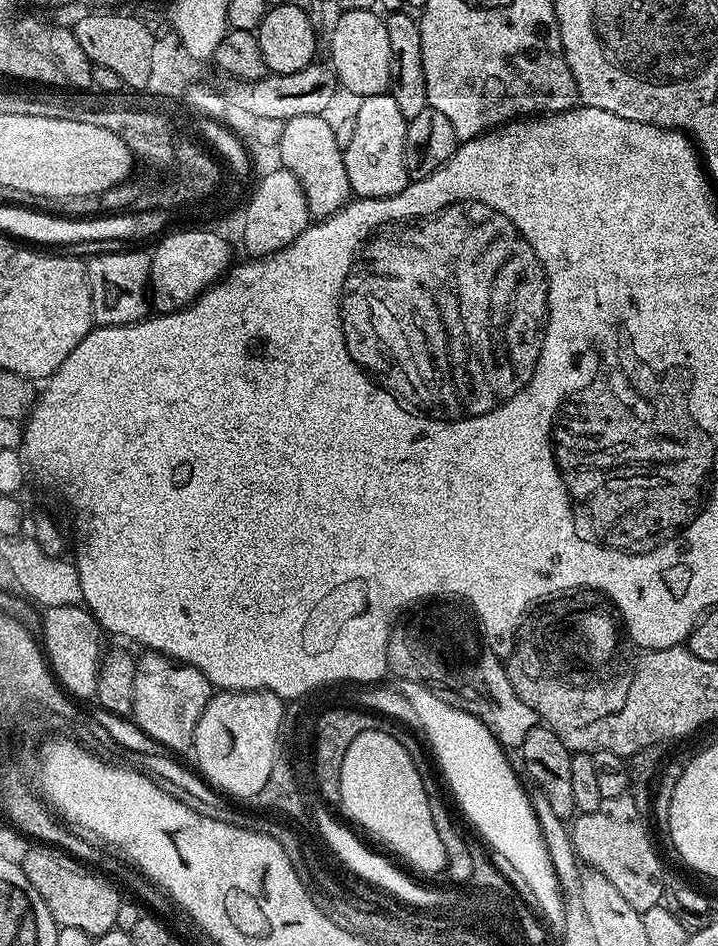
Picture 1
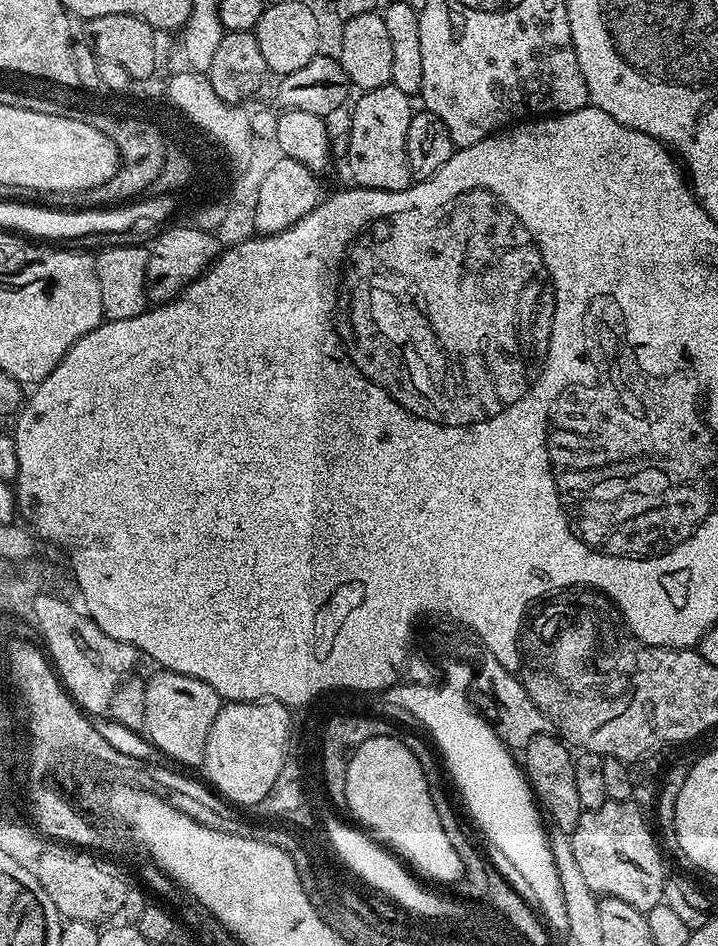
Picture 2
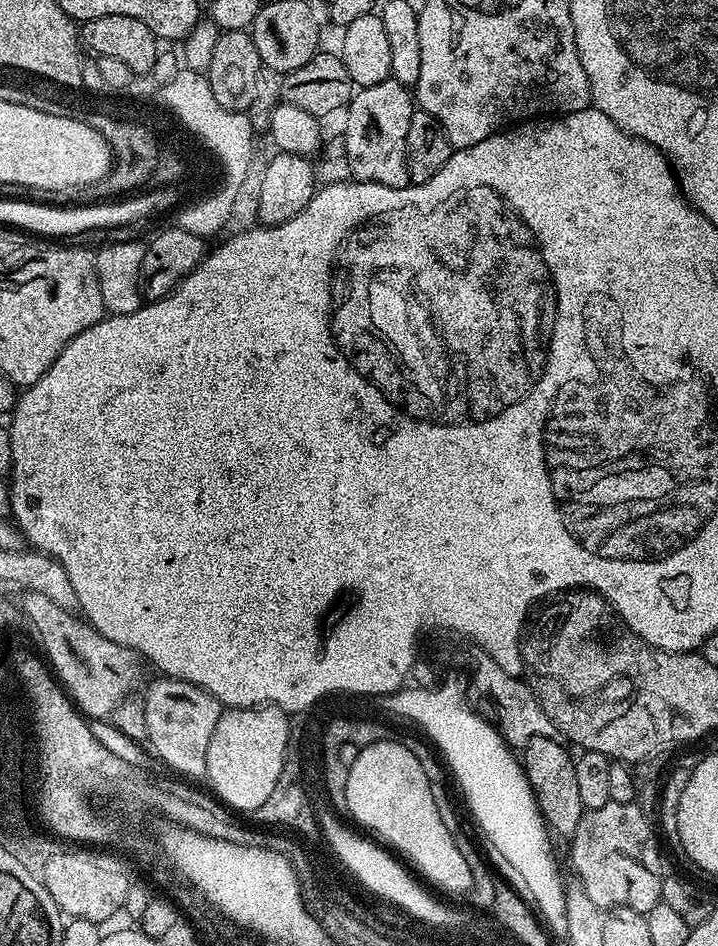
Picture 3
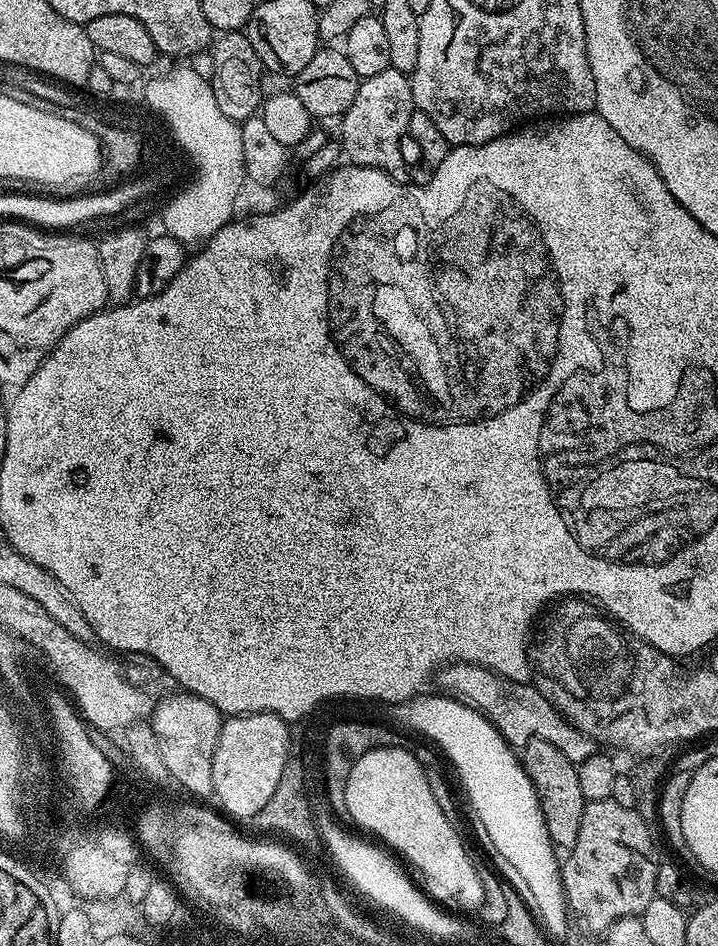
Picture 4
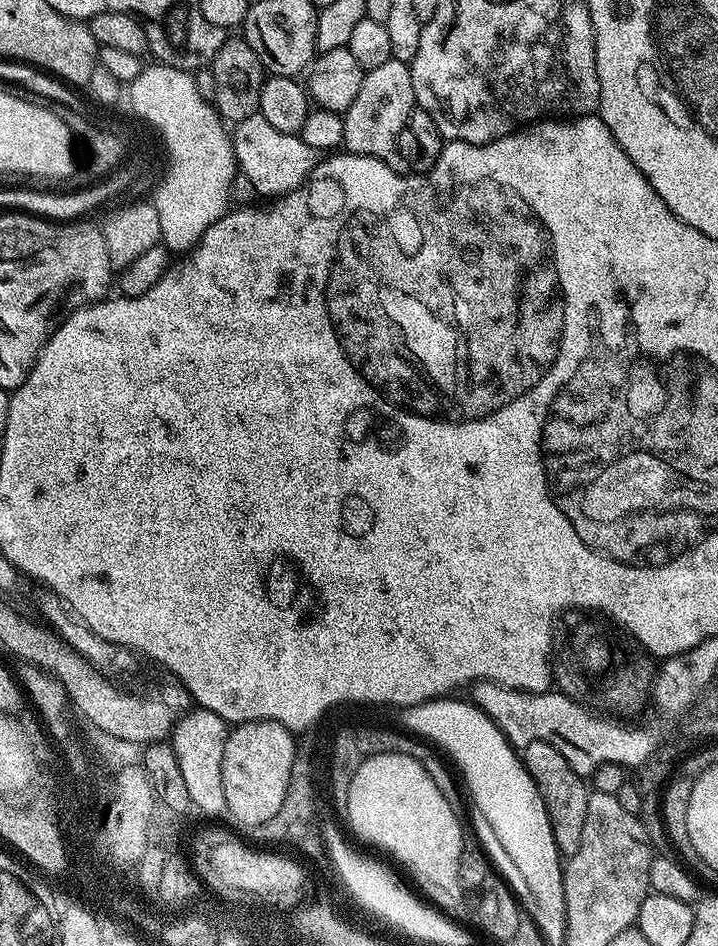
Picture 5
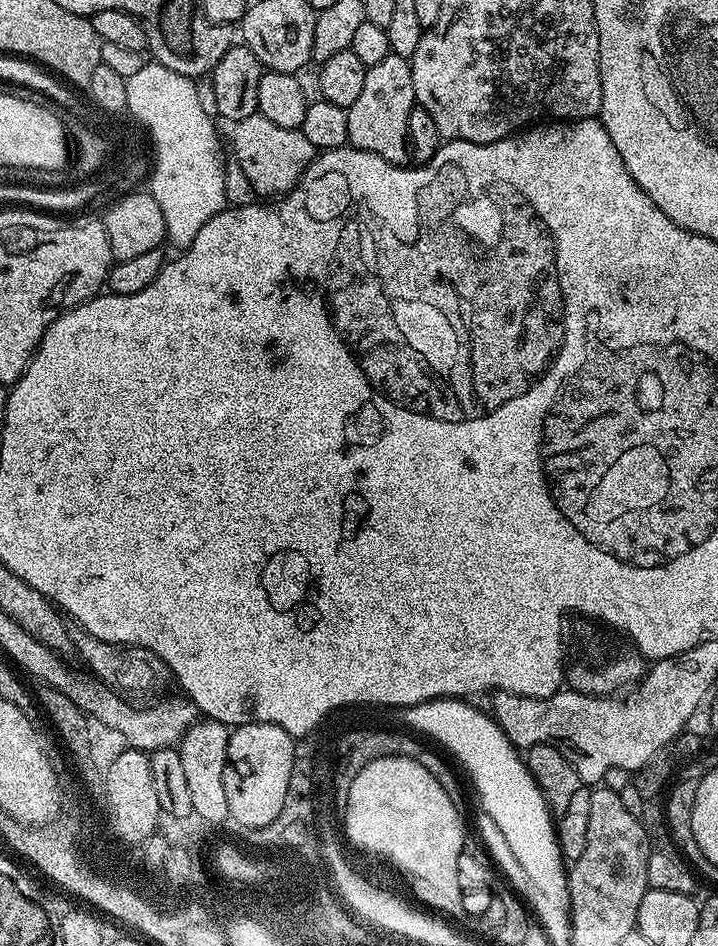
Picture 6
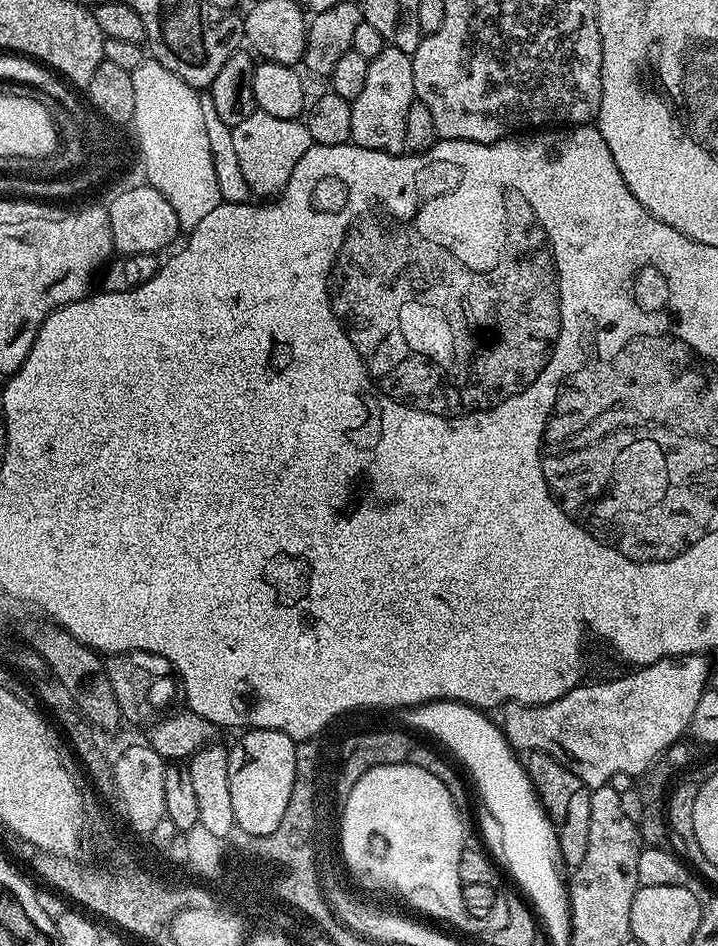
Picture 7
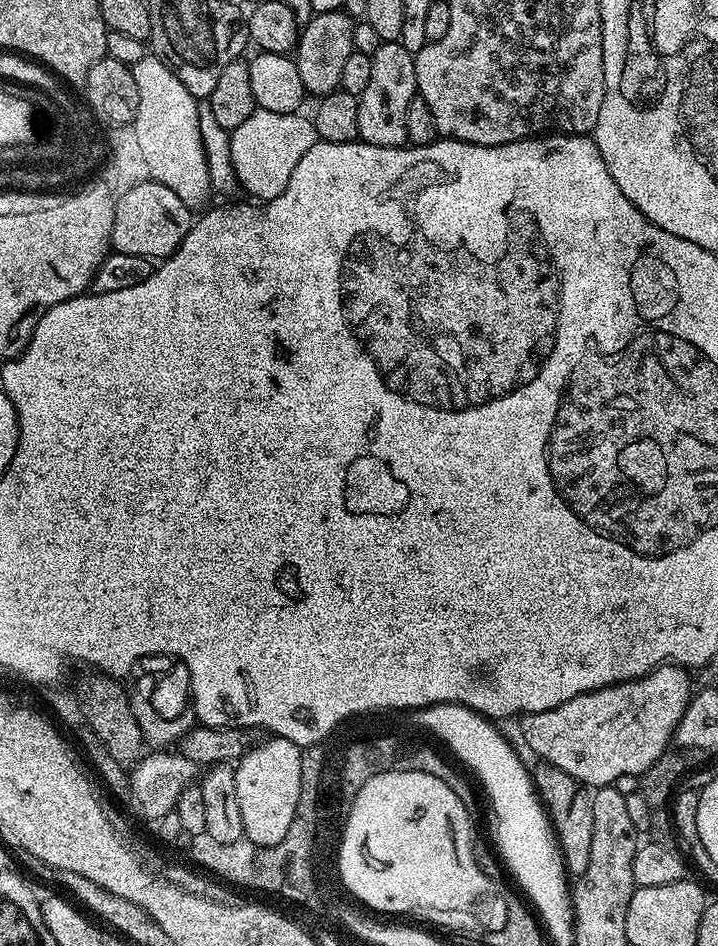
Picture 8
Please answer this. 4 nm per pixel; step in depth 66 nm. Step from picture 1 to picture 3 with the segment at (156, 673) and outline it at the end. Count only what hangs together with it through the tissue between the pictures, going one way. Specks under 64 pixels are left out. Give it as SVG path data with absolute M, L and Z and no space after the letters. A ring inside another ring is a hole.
M156 678L148 688L148 693L142 696L142 703L145 708L146 725L149 731L147 743L151 751L155 753L158 760L165 769L173 768L181 777L188 776L207 777L206 770L206 750L210 750L210 738L214 735L214 726L218 726L218 718L222 711L222 705L219 700L213 698L209 692L194 686L185 680L174 680L171 678Z

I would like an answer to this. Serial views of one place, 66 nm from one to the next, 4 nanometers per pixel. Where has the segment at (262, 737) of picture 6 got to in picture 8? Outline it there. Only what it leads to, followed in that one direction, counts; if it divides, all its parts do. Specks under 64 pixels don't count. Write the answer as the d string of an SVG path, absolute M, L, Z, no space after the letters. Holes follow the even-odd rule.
M281 736L264 739L234 765L234 791L238 794L238 814L242 814L243 837L259 849L272 847L286 838L302 787L301 745Z

